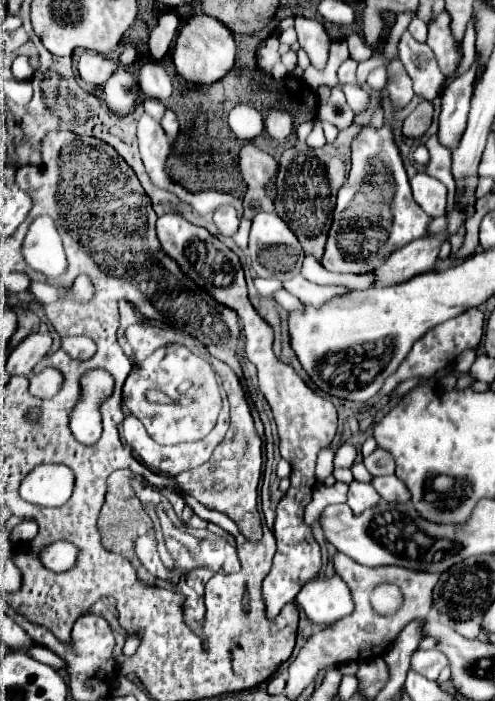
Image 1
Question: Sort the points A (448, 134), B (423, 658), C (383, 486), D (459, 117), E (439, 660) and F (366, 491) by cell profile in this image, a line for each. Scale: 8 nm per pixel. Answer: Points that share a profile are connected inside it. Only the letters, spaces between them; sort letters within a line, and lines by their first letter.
A D
B E
C
F

